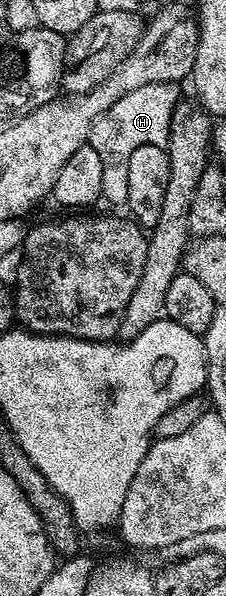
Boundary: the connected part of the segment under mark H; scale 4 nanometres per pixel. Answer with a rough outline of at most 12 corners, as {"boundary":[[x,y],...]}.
{"boundary":[[173,83],[125,93],[91,126],[106,202],[126,204],[129,157],[166,147]]}

